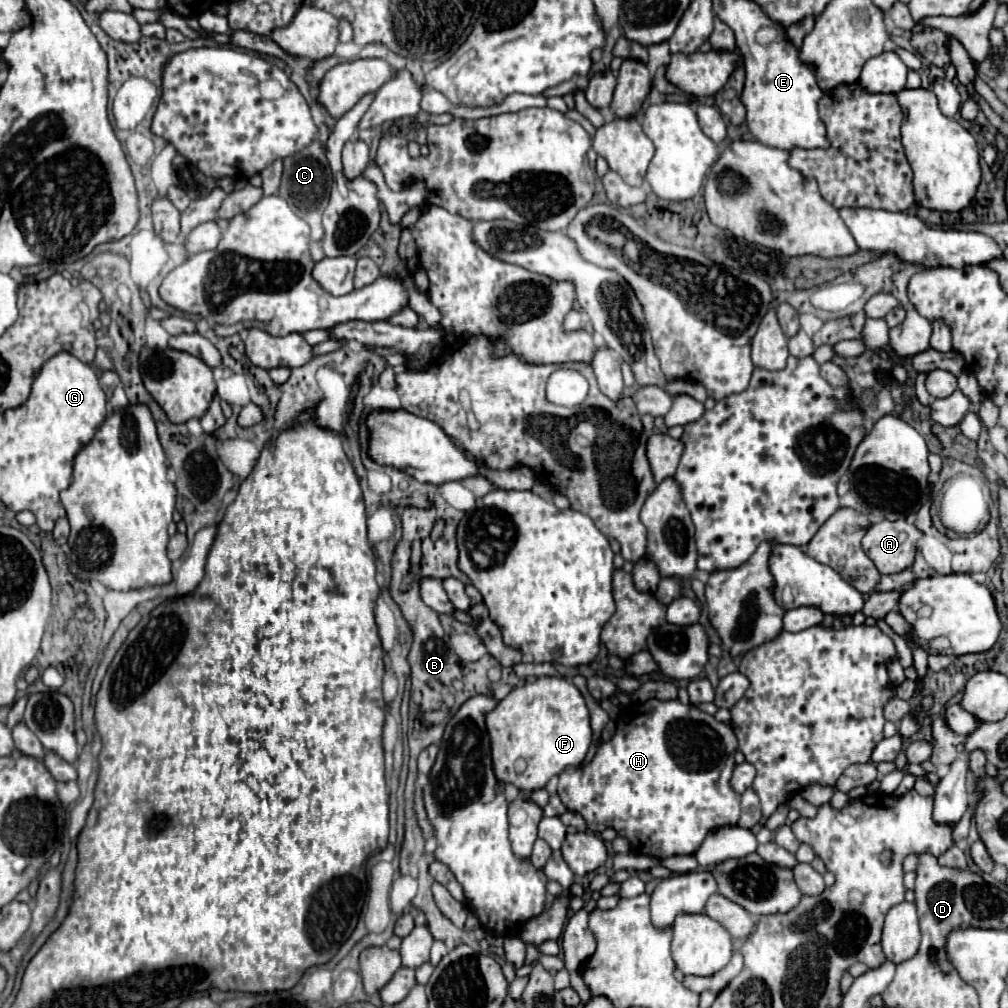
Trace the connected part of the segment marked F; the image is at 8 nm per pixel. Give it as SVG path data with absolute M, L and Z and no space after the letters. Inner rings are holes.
M538 677L534 681L524 683L522 687L514 687L502 701L498 701L494 711L486 715L486 727L492 743L492 763L496 777L502 783L514 783L520 791L528 793L542 789L550 781L550 777L560 775L566 767L578 767L592 743L590 713L586 701L578 687L564 677ZM518 757L524 757L528 763L522 773L516 773L514 769Z

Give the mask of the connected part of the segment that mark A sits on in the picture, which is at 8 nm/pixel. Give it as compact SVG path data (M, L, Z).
M880 521L872 525L864 539L862 549L874 561L880 573L900 573L912 567L916 557L916 543L922 531L916 525L900 521Z

